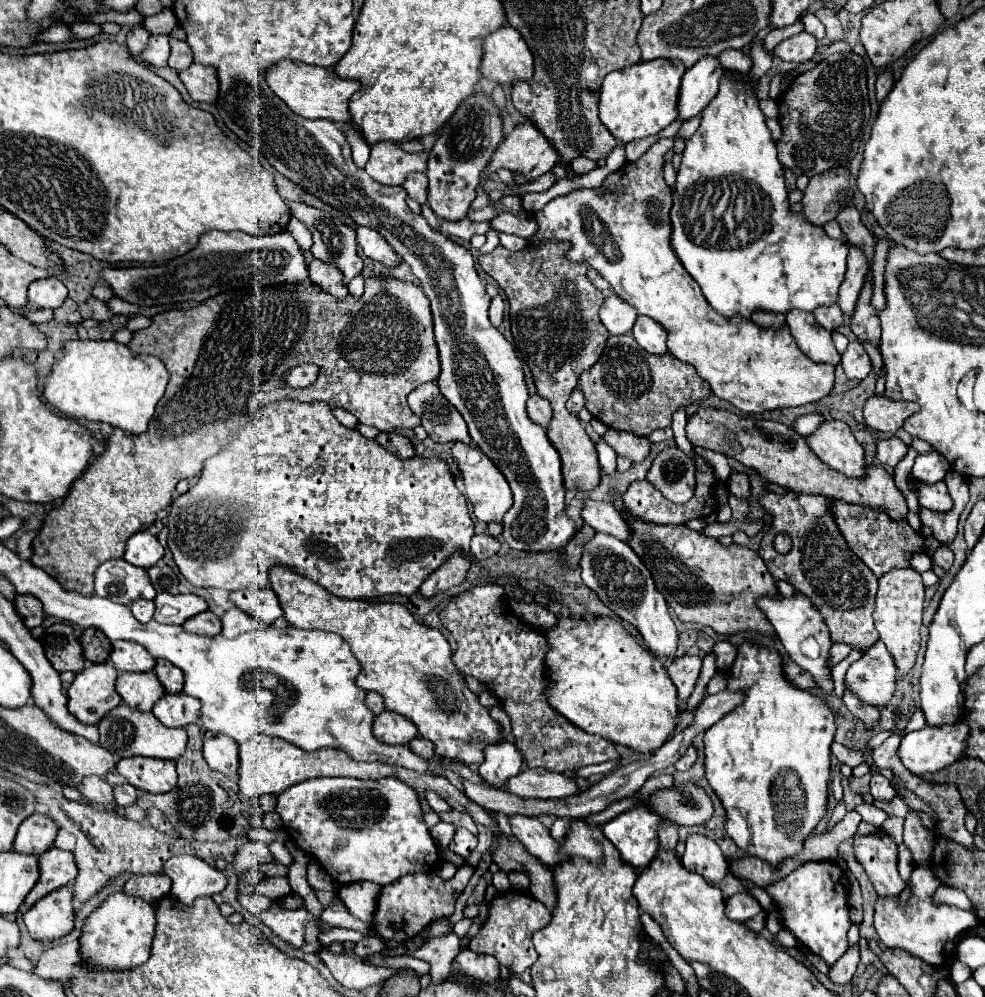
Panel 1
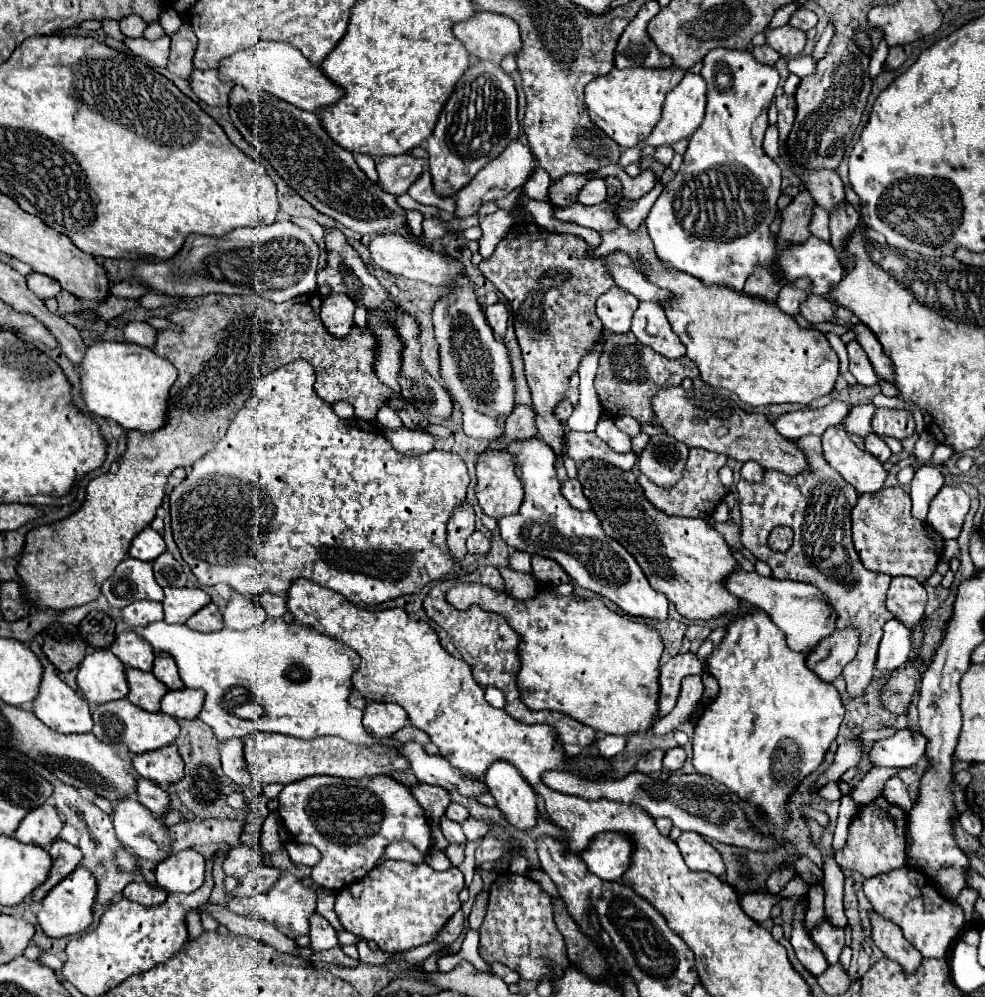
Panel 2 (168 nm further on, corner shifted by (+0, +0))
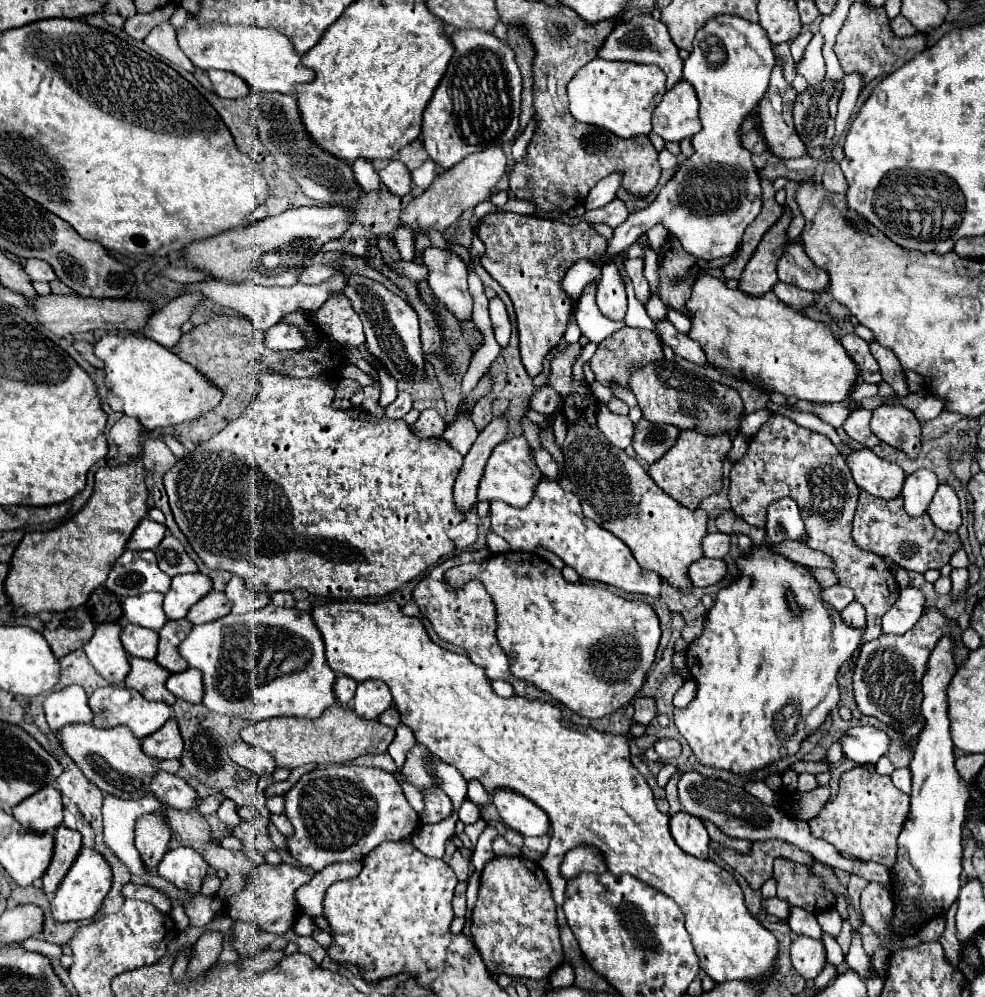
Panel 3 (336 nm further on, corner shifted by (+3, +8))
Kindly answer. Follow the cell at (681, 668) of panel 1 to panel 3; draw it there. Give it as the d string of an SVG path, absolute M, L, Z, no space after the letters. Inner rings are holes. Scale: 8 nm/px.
M639 698L635 702L635 714L633 714L633 722L637 724L649 724L655 718L655 700L653 698Z

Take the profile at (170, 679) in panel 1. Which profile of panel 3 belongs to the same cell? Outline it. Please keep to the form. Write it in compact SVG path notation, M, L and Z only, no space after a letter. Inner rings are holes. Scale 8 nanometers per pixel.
M183 618L183 620L169 620L161 630L159 630L159 652L157 652L157 662L163 664L169 672L183 672L187 670L187 662L179 656L179 644L187 638L187 632L191 632L193 624Z

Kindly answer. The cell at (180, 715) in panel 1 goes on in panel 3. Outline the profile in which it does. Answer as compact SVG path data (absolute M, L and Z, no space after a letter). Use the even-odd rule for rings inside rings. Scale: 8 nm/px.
M189 668L181 674L171 674L167 680L167 690L181 700L199 704L203 698L203 674L195 672L195 668Z

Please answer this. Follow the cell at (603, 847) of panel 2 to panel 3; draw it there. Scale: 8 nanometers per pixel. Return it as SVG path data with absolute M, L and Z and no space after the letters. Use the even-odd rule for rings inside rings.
M581 846L581 848L573 848L565 854L565 860L559 866L559 872L565 880L571 880L581 872L603 874L603 872L607 872L607 866L605 866L605 860L599 850Z

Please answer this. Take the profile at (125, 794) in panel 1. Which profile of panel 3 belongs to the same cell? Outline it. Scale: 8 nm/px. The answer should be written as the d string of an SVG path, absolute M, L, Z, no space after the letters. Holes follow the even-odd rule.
M159 772L153 778L151 792L161 800L161 804L177 810L191 810L199 802L197 792L183 778L169 772Z

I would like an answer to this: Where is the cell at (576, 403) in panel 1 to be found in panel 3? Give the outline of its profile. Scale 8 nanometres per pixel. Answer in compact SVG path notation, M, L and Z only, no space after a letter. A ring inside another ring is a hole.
M543 384L541 388L533 390L529 406L531 406L531 410L535 410L539 414L553 414L563 408L563 402L561 402L561 396L551 386Z

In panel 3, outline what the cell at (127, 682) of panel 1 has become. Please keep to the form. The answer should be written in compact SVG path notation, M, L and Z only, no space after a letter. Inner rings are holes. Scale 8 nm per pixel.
M131 658L131 672L125 678L125 684L137 692L141 692L147 700L161 700L165 704L175 704L175 696L167 692L165 682L171 672L163 670L155 660Z

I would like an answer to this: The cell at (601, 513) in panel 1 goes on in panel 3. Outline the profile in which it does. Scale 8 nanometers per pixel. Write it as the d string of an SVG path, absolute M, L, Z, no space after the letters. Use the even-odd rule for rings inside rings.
M531 448L531 454L533 454L535 466L543 472L543 476L547 476L549 480L555 480L557 482L559 480L559 468L557 468L553 456L547 450L543 450L543 448L539 448L539 450Z

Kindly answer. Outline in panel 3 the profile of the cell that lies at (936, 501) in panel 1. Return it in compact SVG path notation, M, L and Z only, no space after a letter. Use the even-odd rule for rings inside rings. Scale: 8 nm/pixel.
M941 484L935 492L927 514L937 528L945 532L957 532L957 528L961 526L961 508L955 490L951 486Z

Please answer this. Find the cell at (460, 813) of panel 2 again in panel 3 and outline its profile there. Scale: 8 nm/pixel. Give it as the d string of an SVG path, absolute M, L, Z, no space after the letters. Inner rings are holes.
M465 800L459 810L459 820L463 824L475 824L479 820L479 808L471 800Z

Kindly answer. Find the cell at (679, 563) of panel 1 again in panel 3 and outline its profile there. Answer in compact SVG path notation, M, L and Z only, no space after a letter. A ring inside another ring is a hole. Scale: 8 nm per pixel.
M579 342L567 344L565 350L555 354L549 362L551 372L547 378L547 384L563 398L567 436L561 450L565 456L565 478L569 488L579 496L583 514L621 538L643 568L655 570L673 588L687 592L693 588L687 578L687 568L691 562L703 558L701 538L707 534L707 514L705 510L683 508L651 480L647 470L635 458L629 458L625 450L609 444L597 426L599 400L591 390L581 394L573 388L573 364L581 356L581 350L583 346Z

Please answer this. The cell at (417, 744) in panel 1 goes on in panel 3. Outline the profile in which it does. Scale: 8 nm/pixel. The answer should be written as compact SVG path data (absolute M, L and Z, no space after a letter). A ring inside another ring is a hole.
M391 706L391 708L387 708L387 710L383 712L383 716L379 716L379 722L385 724L385 726L389 726L389 728L397 728L397 724L401 722L401 716L399 716L397 708Z

